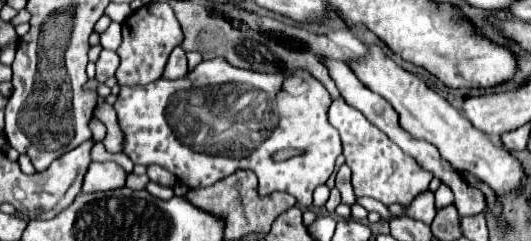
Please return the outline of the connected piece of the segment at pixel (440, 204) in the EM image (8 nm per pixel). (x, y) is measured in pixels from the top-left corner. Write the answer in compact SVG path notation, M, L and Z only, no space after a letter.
M440 184L440 188L434 194L436 194L436 208L444 208L444 206L452 204L452 200L454 200L454 196L446 184Z

